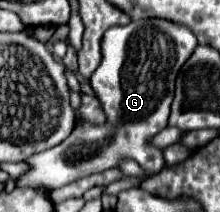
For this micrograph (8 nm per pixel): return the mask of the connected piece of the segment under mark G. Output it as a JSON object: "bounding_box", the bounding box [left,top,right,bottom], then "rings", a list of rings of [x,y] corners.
{"bounding_box":[16,18,198,190],"rings":[[[142,18],[136,22],[130,22],[126,26],[112,26],[106,30],[102,38],[102,62],[90,76],[90,86],[96,94],[96,98],[102,104],[102,110],[106,114],[104,124],[92,124],[88,120],[76,120],[74,132],[58,146],[38,152],[26,160],[28,170],[16,180],[16,186],[28,186],[28,188],[44,188],[54,190],[60,186],[66,186],[74,180],[80,180],[82,176],[90,176],[96,172],[104,172],[110,168],[116,168],[122,160],[136,160],[146,172],[156,174],[164,166],[164,152],[162,148],[156,148],[150,144],[150,140],[164,130],[170,116],[170,104],[174,100],[174,82],[178,76],[178,70],[182,64],[190,58],[194,48],[198,46],[194,32],[186,28],[184,24],[174,24],[170,20],[158,20],[158,18]]]}

